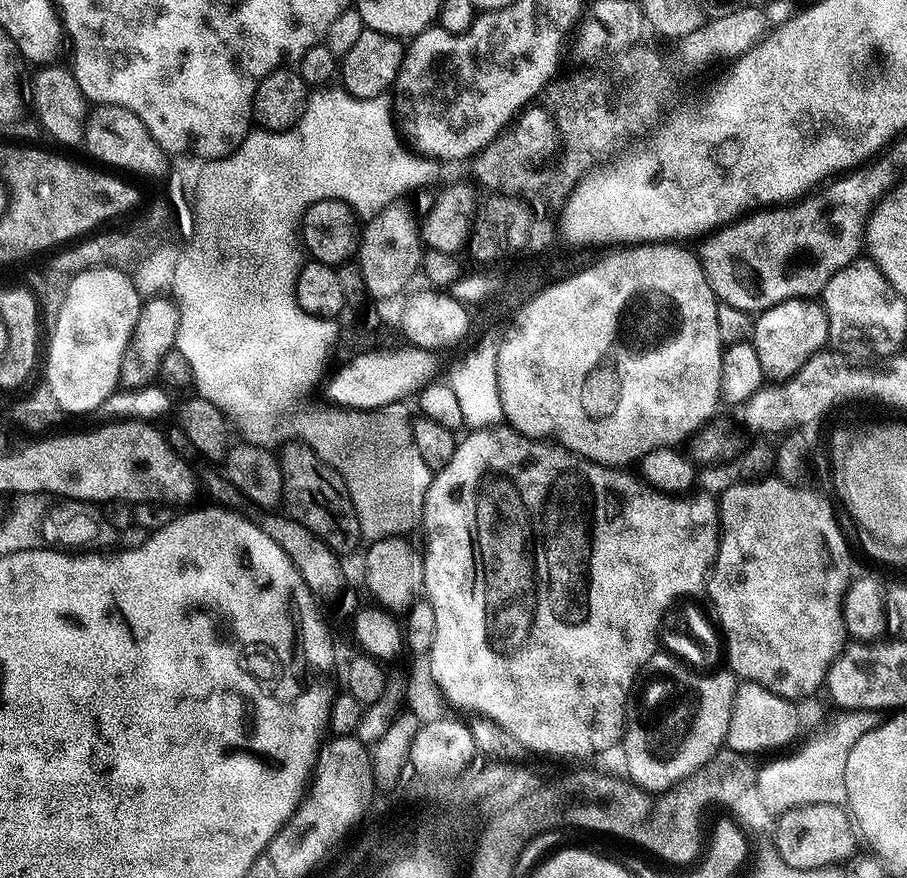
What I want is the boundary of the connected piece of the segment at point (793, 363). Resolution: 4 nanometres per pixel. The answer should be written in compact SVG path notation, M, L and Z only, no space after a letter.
M808 298L775 304L755 317L750 343L758 350L758 363L762 365L765 381L789 380L828 344L828 323L823 307Z

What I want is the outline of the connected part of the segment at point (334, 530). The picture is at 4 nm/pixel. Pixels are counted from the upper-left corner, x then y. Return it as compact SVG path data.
M288 442L278 452L280 470L282 472L282 508L287 515L296 520L306 530L310 530L322 542L326 542L337 554L353 551L362 537L354 506L348 497L348 491L339 472L335 472L329 464L324 464L314 450L303 442Z

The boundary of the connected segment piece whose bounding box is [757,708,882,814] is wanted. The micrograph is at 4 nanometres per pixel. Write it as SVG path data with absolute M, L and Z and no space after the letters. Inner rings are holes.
M853 708L839 713L836 725L829 732L808 740L797 752L759 765L757 786L764 804L774 813L791 812L811 804L834 804L844 806L848 803L846 794L846 758L854 750L854 742L870 730L874 730L882 719L879 711L870 708Z

